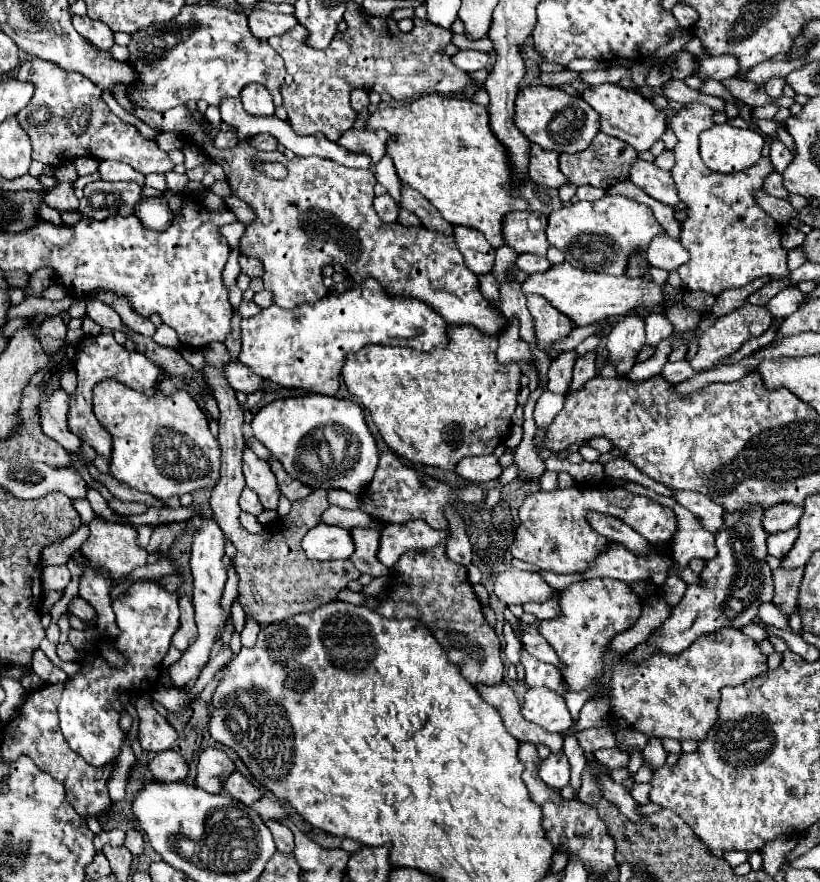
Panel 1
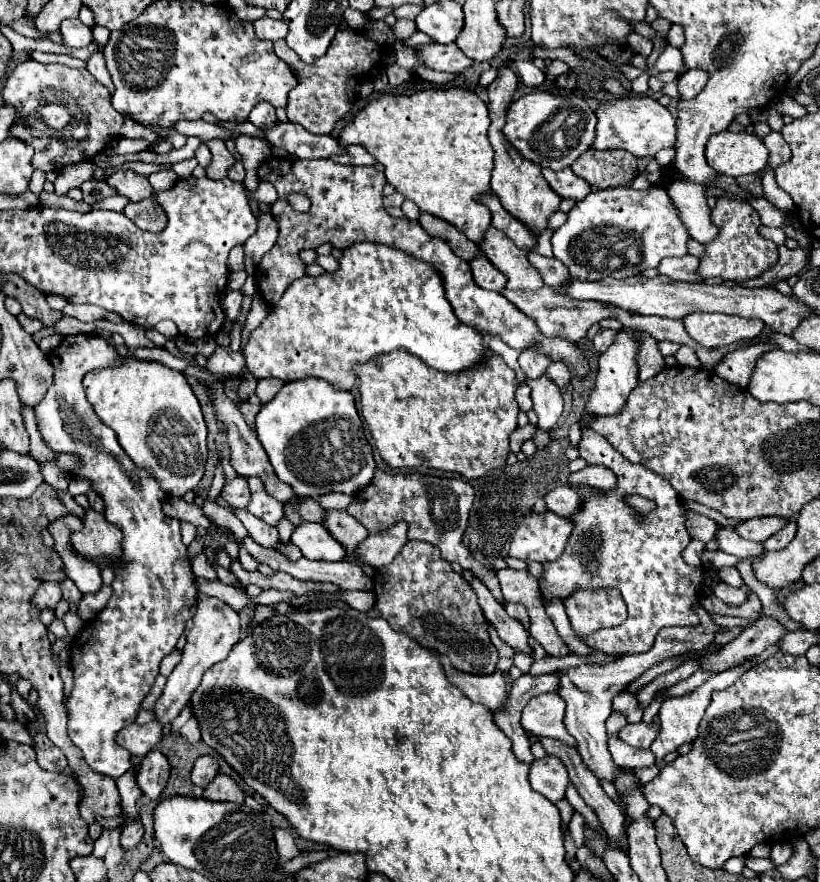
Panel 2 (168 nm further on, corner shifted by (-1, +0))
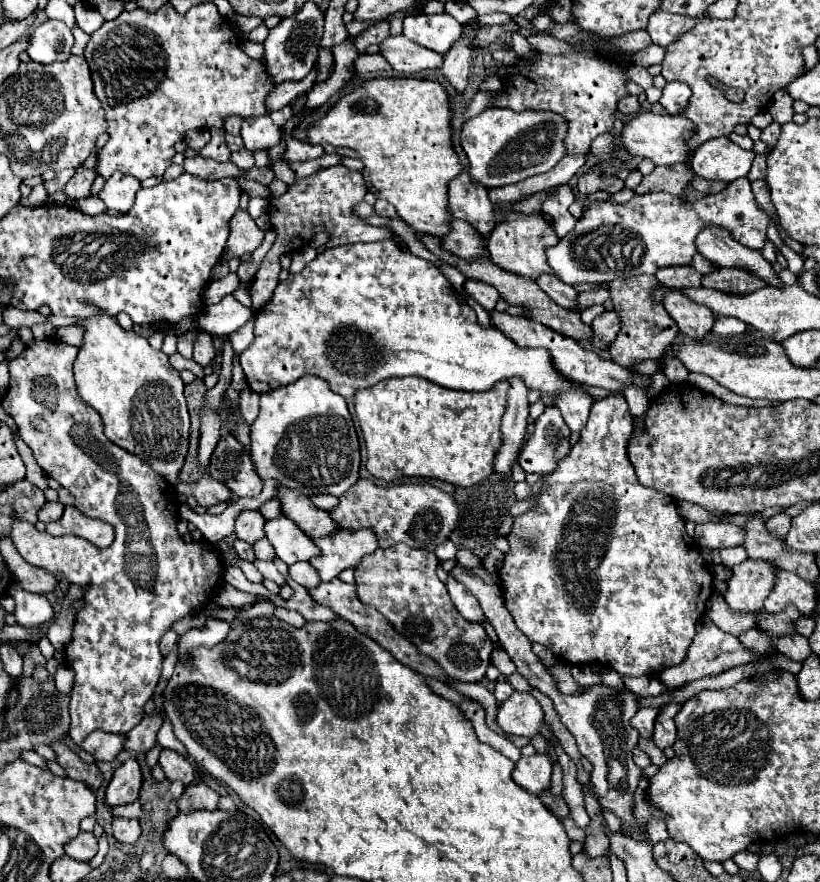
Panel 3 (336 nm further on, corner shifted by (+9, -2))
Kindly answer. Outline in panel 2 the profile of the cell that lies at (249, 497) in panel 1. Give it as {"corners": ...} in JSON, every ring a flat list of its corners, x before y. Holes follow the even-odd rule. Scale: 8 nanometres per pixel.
{"corners":[[234,477,234,479,226,481,226,485,222,487,220,497,222,497,228,505,232,505,232,507,236,507,236,509,246,507,248,501,250,501,250,489,248,489,246,479]]}

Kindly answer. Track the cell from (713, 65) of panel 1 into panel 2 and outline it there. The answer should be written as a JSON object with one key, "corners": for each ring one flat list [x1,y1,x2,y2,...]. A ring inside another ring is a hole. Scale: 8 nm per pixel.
{"corners":[[692,69,692,71,686,71,678,77,678,93,680,93,680,99,694,99,706,85,708,81,708,73,700,71,700,69]]}

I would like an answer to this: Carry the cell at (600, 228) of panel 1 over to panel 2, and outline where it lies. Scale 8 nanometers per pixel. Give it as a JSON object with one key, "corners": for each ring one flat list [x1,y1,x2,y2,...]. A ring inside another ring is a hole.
{"corners":[[652,185,646,191,634,191,630,187,614,187,614,189,592,191,584,201,578,201,574,209,568,211,568,221,554,231,552,249,554,257,568,267,570,277,576,277,580,281,600,281,606,277,624,279,640,275,644,269,658,267,658,263,664,257,682,257,688,253,686,247,688,239,690,239,688,229,680,221,680,215,672,205,672,199,662,187]]}

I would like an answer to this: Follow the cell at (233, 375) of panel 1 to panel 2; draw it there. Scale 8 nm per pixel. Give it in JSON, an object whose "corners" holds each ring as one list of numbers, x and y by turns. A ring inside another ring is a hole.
{"corners":[[218,345,216,351,208,357,208,365,206,367,212,373,240,377,242,375,242,369,244,369,244,357,242,357,242,353,234,353,226,345]]}

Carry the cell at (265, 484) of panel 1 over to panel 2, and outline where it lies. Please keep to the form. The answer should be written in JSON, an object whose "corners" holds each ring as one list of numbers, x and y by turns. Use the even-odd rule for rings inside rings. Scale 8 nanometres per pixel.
{"corners":[[252,477,252,479,248,479,248,485,250,485,250,491,252,491,252,499,250,499,246,509,254,517,262,519,264,523,276,527,278,521,284,517,284,505,264,491,264,485,262,485,260,479]]}

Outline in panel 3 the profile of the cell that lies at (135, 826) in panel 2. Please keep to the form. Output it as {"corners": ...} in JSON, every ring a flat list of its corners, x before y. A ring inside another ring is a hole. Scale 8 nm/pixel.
{"corners":[[114,819,112,821,112,835,118,843,136,843,140,837,140,825,138,819]]}

